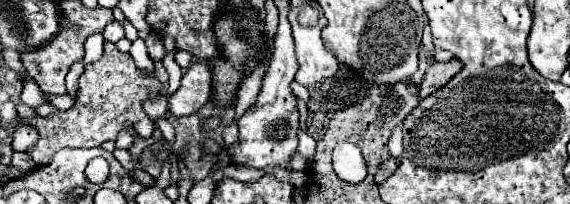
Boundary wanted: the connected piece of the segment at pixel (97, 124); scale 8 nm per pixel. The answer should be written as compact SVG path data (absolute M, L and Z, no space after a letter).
M105 41L105 49L99 61L89 63L85 73L79 79L79 99L73 109L61 111L53 119L41 123L41 117L33 121L21 119L21 123L29 123L39 129L39 143L29 151L37 165L47 165L57 149L63 147L97 147L103 141L115 141L123 123L129 119L129 113L135 113L135 129L141 129L141 137L149 139L155 131L153 121L143 111L143 101L149 97L149 91L161 91L163 85L157 75L141 73L129 53L121 53L115 43Z

